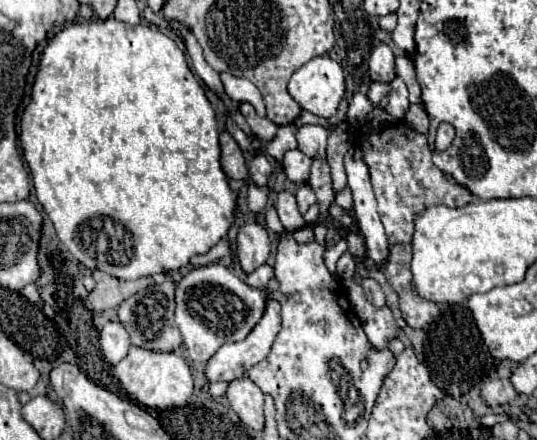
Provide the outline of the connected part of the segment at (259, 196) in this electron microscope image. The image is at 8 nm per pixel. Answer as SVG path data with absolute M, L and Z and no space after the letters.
M254 184L247 185L248 207L255 215L258 215L267 204L267 195Z

